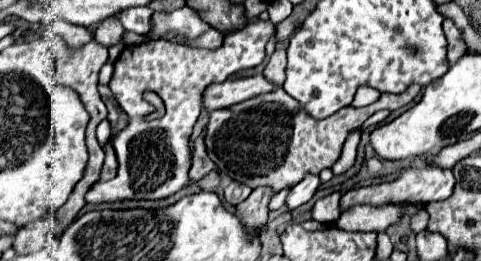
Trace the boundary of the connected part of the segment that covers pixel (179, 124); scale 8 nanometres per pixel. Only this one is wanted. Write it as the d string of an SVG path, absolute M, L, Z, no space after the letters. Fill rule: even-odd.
M249 22L245 28L225 36L223 44L215 50L199 50L165 40L125 46L115 62L115 72L109 82L119 108L129 118L127 126L111 138L119 160L119 172L113 180L93 184L85 194L85 202L109 204L121 200L161 200L181 190L189 180L189 136L201 114L203 90L209 84L225 82L239 70L259 66L265 58L265 44L273 30L275 26L271 22ZM145 92L161 96L165 104L165 114L161 118L145 118L151 112L149 104L143 100Z

